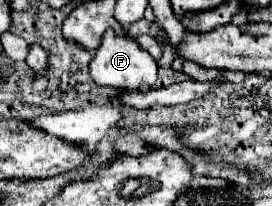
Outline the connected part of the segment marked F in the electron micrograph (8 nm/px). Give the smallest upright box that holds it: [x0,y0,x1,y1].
[89,30,157,90]

